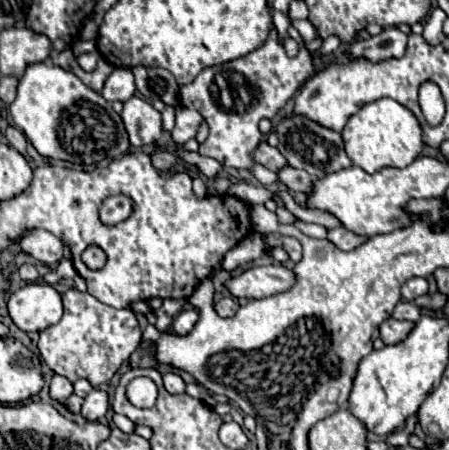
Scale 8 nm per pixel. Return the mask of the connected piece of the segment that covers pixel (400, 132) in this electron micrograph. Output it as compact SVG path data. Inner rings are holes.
M378 99L366 103L358 113L354 113L344 131L344 149L350 161L362 167L366 173L378 173L384 167L408 167L422 151L422 129L416 117L394 99Z

